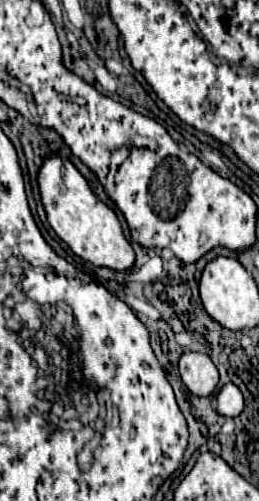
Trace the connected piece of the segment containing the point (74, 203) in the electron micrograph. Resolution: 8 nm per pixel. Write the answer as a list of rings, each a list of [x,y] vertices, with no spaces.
[[[58,155],[48,157],[40,167],[38,187],[40,187],[40,197],[50,227],[78,257],[90,261],[92,265],[114,269],[114,271],[132,269],[136,255],[132,245],[122,233],[122,225],[116,213],[108,205],[98,201],[98,197],[88,187],[86,179],[70,161],[60,159]]]

